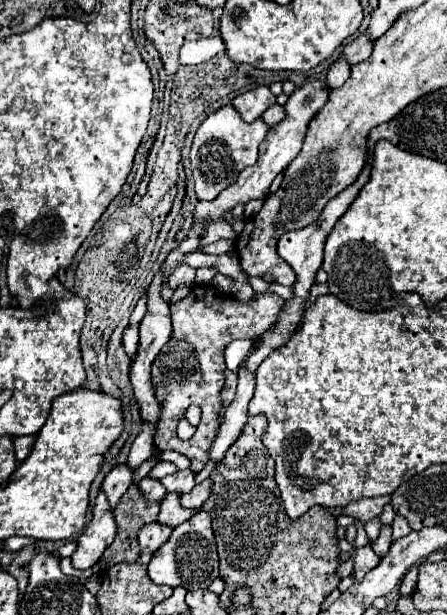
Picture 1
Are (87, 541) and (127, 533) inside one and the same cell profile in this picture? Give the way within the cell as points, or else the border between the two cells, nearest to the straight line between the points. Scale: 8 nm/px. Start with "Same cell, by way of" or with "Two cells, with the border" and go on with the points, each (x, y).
Two cells, with the border (98, 563), (106, 548), (112, 544), (116, 537), (117, 524), (114, 520), (113, 509)

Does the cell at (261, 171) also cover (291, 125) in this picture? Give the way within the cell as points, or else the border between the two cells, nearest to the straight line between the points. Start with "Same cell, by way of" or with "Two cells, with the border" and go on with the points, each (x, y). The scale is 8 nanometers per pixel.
Same cell, by way of (267, 160), (291, 135)

